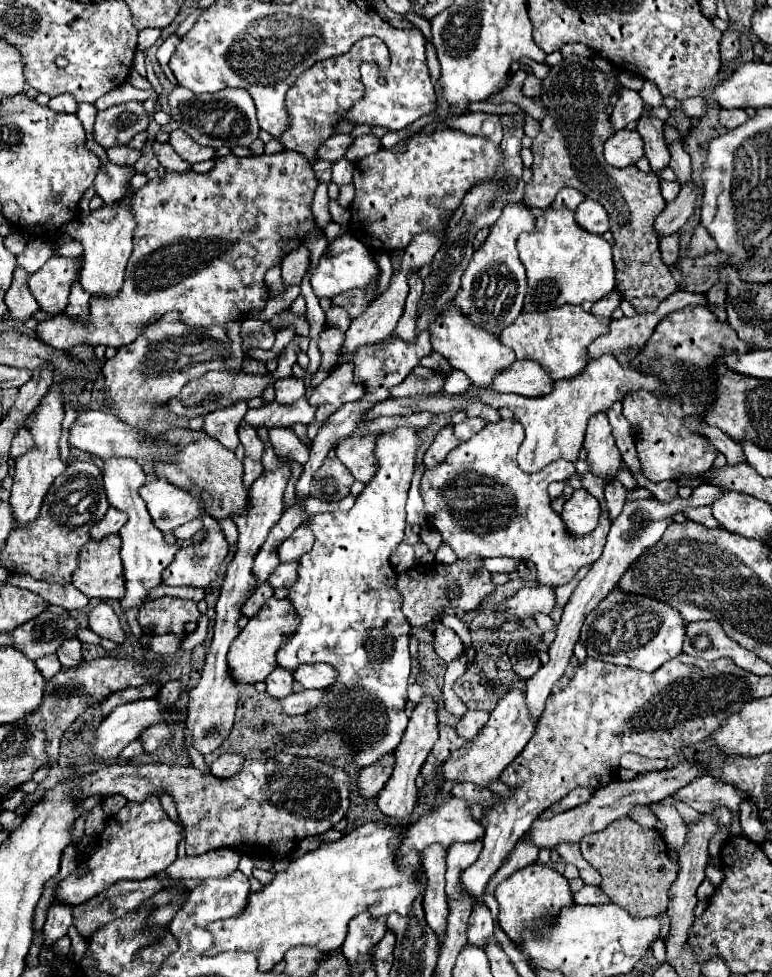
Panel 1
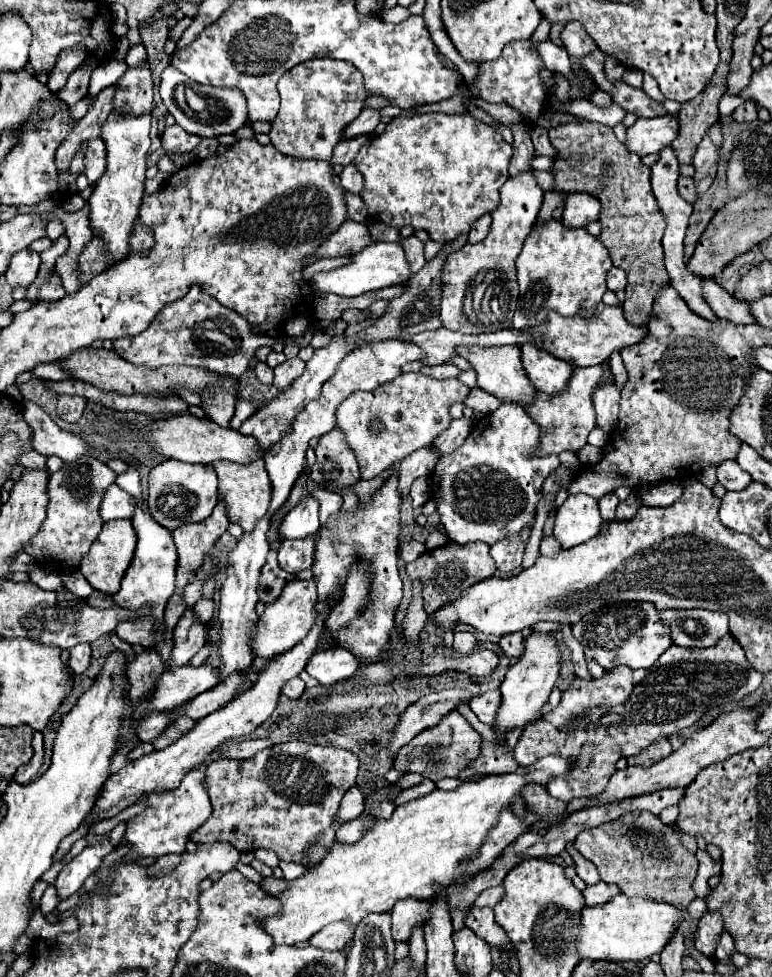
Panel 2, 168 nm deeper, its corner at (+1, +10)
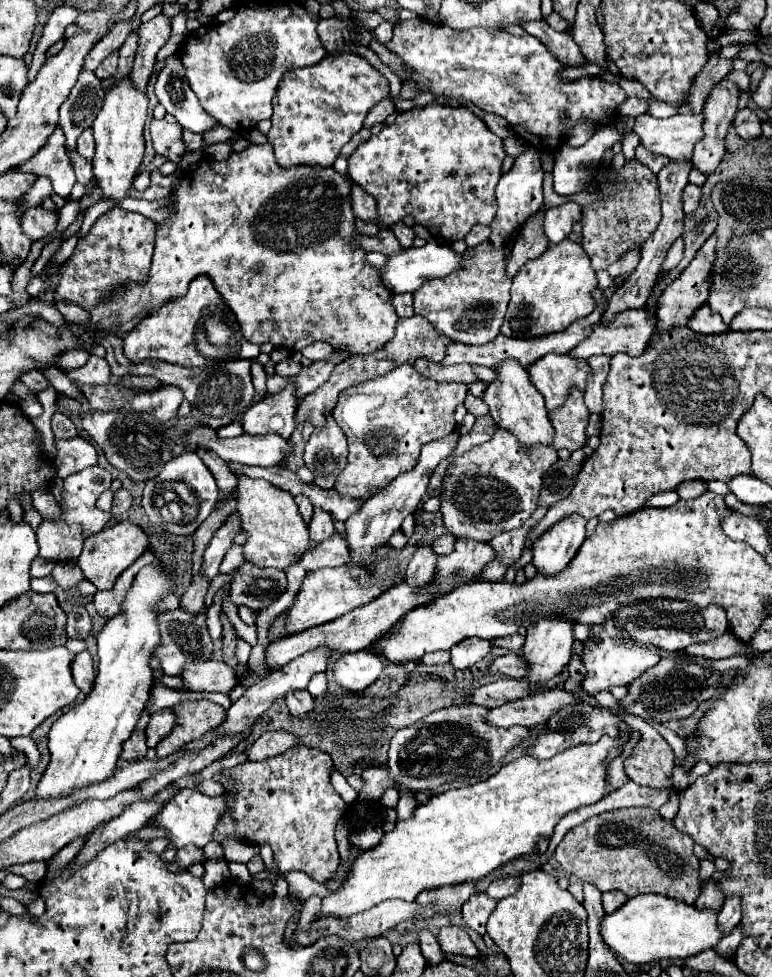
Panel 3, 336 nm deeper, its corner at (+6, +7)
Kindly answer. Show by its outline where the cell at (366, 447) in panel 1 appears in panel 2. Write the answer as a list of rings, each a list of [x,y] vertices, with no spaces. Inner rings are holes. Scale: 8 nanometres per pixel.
[[[402,373],[372,391],[352,393],[336,411],[336,429],[352,449],[362,479],[374,479],[412,451],[426,447],[450,425],[448,407],[464,401],[470,389],[458,379],[432,379],[422,373]]]

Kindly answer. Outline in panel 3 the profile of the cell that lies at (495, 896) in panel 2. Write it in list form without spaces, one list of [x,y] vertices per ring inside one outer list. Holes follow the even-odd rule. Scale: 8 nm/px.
[[[515,874],[515,876],[509,876],[509,878],[497,878],[495,882],[489,884],[487,892],[489,892],[491,898],[497,898],[497,900],[507,898],[517,890],[519,880],[521,880],[521,874]]]

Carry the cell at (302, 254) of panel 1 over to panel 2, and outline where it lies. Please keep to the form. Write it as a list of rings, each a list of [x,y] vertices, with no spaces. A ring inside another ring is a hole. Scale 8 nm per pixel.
[[[346,219],[336,233],[332,233],[328,237],[326,243],[322,243],[312,257],[308,257],[304,261],[304,265],[310,265],[322,257],[342,257],[342,255],[350,255],[350,253],[358,253],[360,249],[364,249],[366,245],[370,245],[370,231],[364,223]]]

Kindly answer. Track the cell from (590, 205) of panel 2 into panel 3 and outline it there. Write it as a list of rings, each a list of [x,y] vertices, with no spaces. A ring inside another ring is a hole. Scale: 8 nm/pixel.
[[[567,202],[561,206],[553,206],[545,210],[545,236],[551,244],[559,244],[571,232],[573,222],[581,220],[581,206],[575,202]]]

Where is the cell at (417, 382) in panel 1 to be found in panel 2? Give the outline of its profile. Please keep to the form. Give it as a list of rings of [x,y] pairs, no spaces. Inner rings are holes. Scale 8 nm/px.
[[[446,363],[446,365],[436,365],[436,367],[426,367],[426,365],[422,365],[420,371],[422,371],[424,375],[428,375],[428,377],[434,377],[434,379],[450,379],[450,377],[456,377],[456,375],[460,373],[460,369],[454,367],[454,365],[450,365],[450,363]]]

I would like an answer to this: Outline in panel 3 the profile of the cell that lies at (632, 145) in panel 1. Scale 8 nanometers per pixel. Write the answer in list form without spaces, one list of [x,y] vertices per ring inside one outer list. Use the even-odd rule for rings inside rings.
[[[641,114],[635,118],[635,126],[633,130],[641,136],[641,144],[655,152],[655,154],[663,154],[671,160],[691,160],[693,156],[693,148],[695,144],[705,136],[703,134],[703,122],[705,122],[705,116],[703,114],[677,114],[677,116],[671,116],[671,118],[653,118],[649,114]]]

